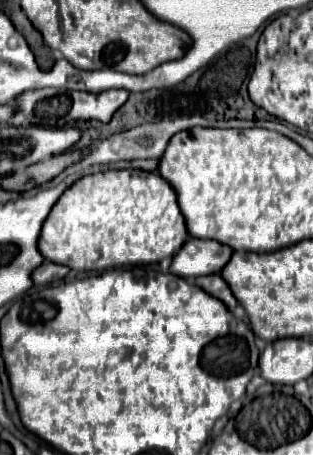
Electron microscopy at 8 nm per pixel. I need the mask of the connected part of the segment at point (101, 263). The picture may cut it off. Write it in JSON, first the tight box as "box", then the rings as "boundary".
{"box":[39,170,187,270],"boundary":[[[107,170],[73,182],[51,208],[39,234],[41,256],[71,270],[109,270],[125,264],[153,264],[171,258],[187,238],[183,214],[173,188],[157,174],[143,170]]]}

